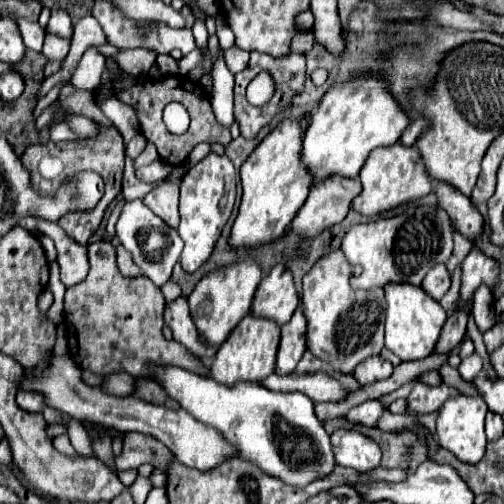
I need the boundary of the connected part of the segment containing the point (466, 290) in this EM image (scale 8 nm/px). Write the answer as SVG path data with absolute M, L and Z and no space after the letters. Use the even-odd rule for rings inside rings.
M473 248L471 254L469 254L469 256L463 260L463 264L461 264L461 290L459 290L461 298L471 298L473 292L475 292L481 284L487 284L487 286L491 288L495 282L497 282L497 262L491 260L491 258L487 258L485 254L481 254L477 248Z

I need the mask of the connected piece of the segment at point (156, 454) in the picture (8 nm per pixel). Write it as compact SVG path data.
M127 432L123 440L123 452L115 460L117 470L137 470L141 464L147 462L153 466L171 466L173 454L159 440L137 432Z

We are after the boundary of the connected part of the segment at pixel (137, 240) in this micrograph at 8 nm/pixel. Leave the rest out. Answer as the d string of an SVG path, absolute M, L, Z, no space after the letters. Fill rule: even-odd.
M143 200L125 202L123 212L119 216L119 222L117 222L117 238L133 254L135 264L139 264L143 268L145 276L157 288L161 288L171 278L171 270L177 264L181 250L183 250L183 240L179 238L179 234L173 228L167 228L167 224L159 216L155 216L143 204Z

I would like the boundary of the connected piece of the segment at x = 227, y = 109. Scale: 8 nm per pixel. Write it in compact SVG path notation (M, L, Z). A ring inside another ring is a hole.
M219 52L219 60L213 70L213 90L209 94L213 112L225 128L229 128L234 122L234 75L227 70L223 52Z

